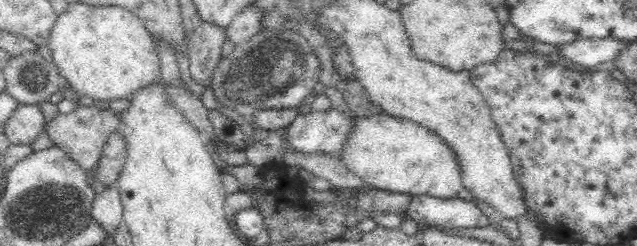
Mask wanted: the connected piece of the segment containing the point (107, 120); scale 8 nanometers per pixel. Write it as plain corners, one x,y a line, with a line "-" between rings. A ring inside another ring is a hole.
78,106
69,113
58,113
48,124
45,130
54,141
54,145
64,149
86,173
90,180
99,179
100,155
104,152
104,146
108,144
110,136
119,131
122,126
120,117
113,111
91,107

